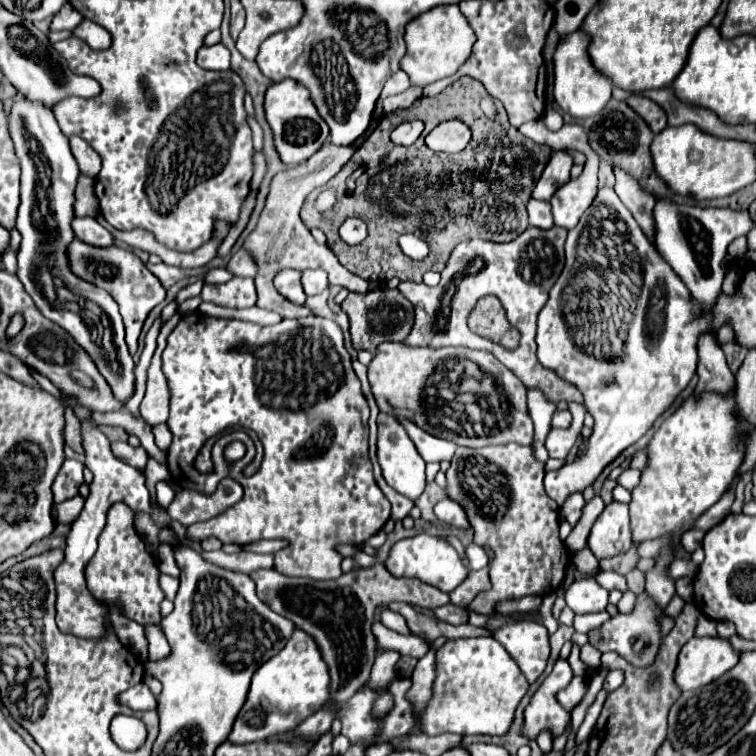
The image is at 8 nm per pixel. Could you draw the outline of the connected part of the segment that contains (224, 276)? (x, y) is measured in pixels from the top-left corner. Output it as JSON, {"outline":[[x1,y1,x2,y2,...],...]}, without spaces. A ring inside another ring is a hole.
{"outline":[[225,267,211,269,211,271,207,273,207,277,205,277,207,283,225,283,225,281,229,281,229,279,233,279,233,273,231,273,229,269,225,269]]}

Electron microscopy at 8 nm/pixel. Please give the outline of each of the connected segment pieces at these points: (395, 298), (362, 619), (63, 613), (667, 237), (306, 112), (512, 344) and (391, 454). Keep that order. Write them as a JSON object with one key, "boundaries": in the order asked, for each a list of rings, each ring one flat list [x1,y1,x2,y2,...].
{"boundaries":[[[375,289,367,293,349,293,341,309,351,319,353,347,375,351,383,341,403,341,413,327,413,305,401,295,399,289]],[[383,565,349,571,335,581,295,579,285,577,275,569,253,571,251,579,257,583,261,601,265,601,275,613,293,621,295,627,315,637,323,659,331,669,331,693,337,703,351,697,351,693,355,693,369,679,369,671,377,655,371,623,375,621,375,611,381,603,403,601,421,609,437,609,449,603,449,595,445,595,443,591,419,579,391,577]],[[61,393,63,403,73,409,75,417,81,423,81,435,83,435,83,449,85,449,85,467,93,473,93,483,91,483,91,493,85,501,83,511,79,513,79,517,71,523,71,531,67,535,67,547,65,547,65,559,61,561,61,565,55,569,55,589,57,589,57,627,67,633,67,635,75,635,79,639,103,639,107,635,107,631,111,629,119,643,129,649,133,655,137,655,139,659,143,659,143,663,147,661,147,639,143,635,143,625,131,621,125,617,123,609,117,603,109,603,109,601,99,601,95,599,85,583,85,567,89,563,89,559,95,555,97,549,97,537,105,527,105,515,109,511,109,507,117,501,127,503,133,511,147,511,153,521,163,527,165,523,171,523,171,519,165,517,165,511,159,511,159,515,151,509,151,497,149,491,145,487,145,475,135,469,125,465,123,461,115,459,115,455,109,449,109,439,99,431,99,427,93,423,91,419,91,409,83,407,77,403,75,397]],[[655,199,653,207,653,221,655,221,655,245,659,253,667,259,667,263,679,273,685,285,691,289,691,295,709,309,717,295,721,293,721,283,725,277,723,259,727,255,729,243,749,233,755,223,749,211,737,211,729,207,693,207,693,205,679,205,669,199]],[[283,79,279,83,273,83,267,89,265,113,267,113,267,121,273,129,275,147,279,151,279,157,287,165,299,165,299,163,307,161,313,153,317,153,321,149,321,145,329,137,329,127,319,117,319,111,315,107,307,87,299,85,299,81,295,81,295,79]],[[483,297,475,305,469,317,469,327,477,335,491,339,503,345,505,349,515,349,519,345,521,333,507,321,503,313,503,305,499,305,497,297]],[[379,413,377,425,377,459,381,469,383,469,383,477,385,477,389,487,393,487,397,493,401,493,401,495,405,495,405,497,415,501,423,493,425,483,427,483,425,481,425,461,417,453,413,441,409,439,407,431,403,429,403,425,397,421,395,415]]]}

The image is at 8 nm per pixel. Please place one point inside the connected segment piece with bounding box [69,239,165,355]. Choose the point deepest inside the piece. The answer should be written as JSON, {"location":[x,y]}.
{"location":[122,274]}

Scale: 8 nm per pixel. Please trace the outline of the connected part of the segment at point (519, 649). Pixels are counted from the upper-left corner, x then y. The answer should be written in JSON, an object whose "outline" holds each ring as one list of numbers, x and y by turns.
{"outline":[[509,623,497,629,493,637,511,653,529,683,543,673,549,659,549,633,541,623]]}

